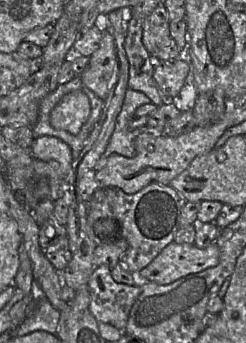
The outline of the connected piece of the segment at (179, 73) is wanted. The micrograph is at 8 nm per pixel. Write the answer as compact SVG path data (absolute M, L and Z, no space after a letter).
M181 58L155 61L154 80L160 90L168 97L175 97L184 85L191 64Z

